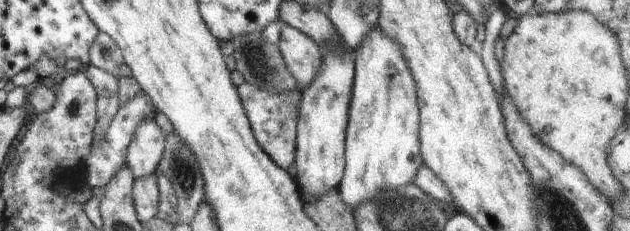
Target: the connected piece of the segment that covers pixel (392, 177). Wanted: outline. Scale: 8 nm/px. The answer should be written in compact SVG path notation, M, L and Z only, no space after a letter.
M377 23L353 52L356 73L345 133L345 170L336 187L342 201L352 213L364 202L369 202L378 190L397 190L402 186L414 184L416 170L423 164L419 144L416 82L401 47L389 35L383 34Z

